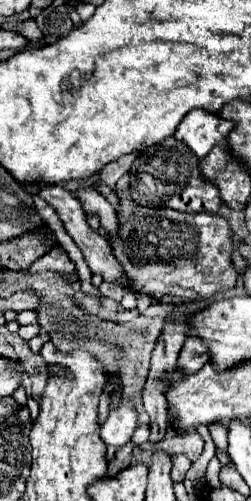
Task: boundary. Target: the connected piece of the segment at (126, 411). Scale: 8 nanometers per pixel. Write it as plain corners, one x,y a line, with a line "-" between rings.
122,400
122,404
116,410
110,410
108,420
100,426
100,438
114,446
116,450
130,442
136,428
136,412
130,402

